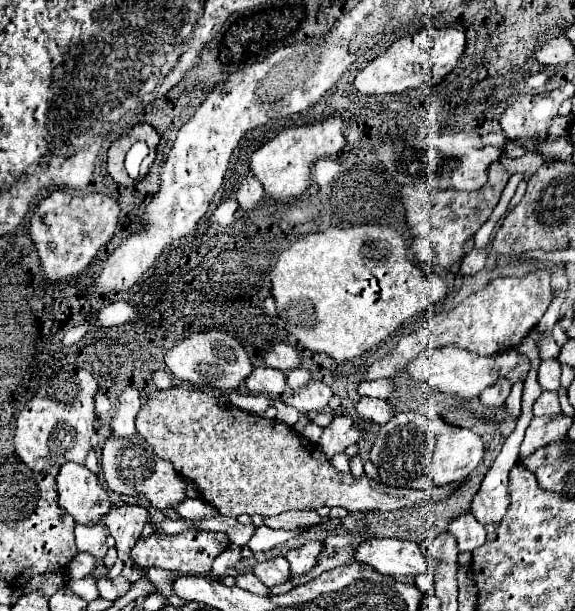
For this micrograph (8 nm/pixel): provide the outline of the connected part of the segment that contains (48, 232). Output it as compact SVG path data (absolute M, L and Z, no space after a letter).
M54 191L42 199L30 219L30 237L42 259L42 271L48 279L58 281L82 273L98 249L110 241L118 225L120 207L106 193L66 193Z

